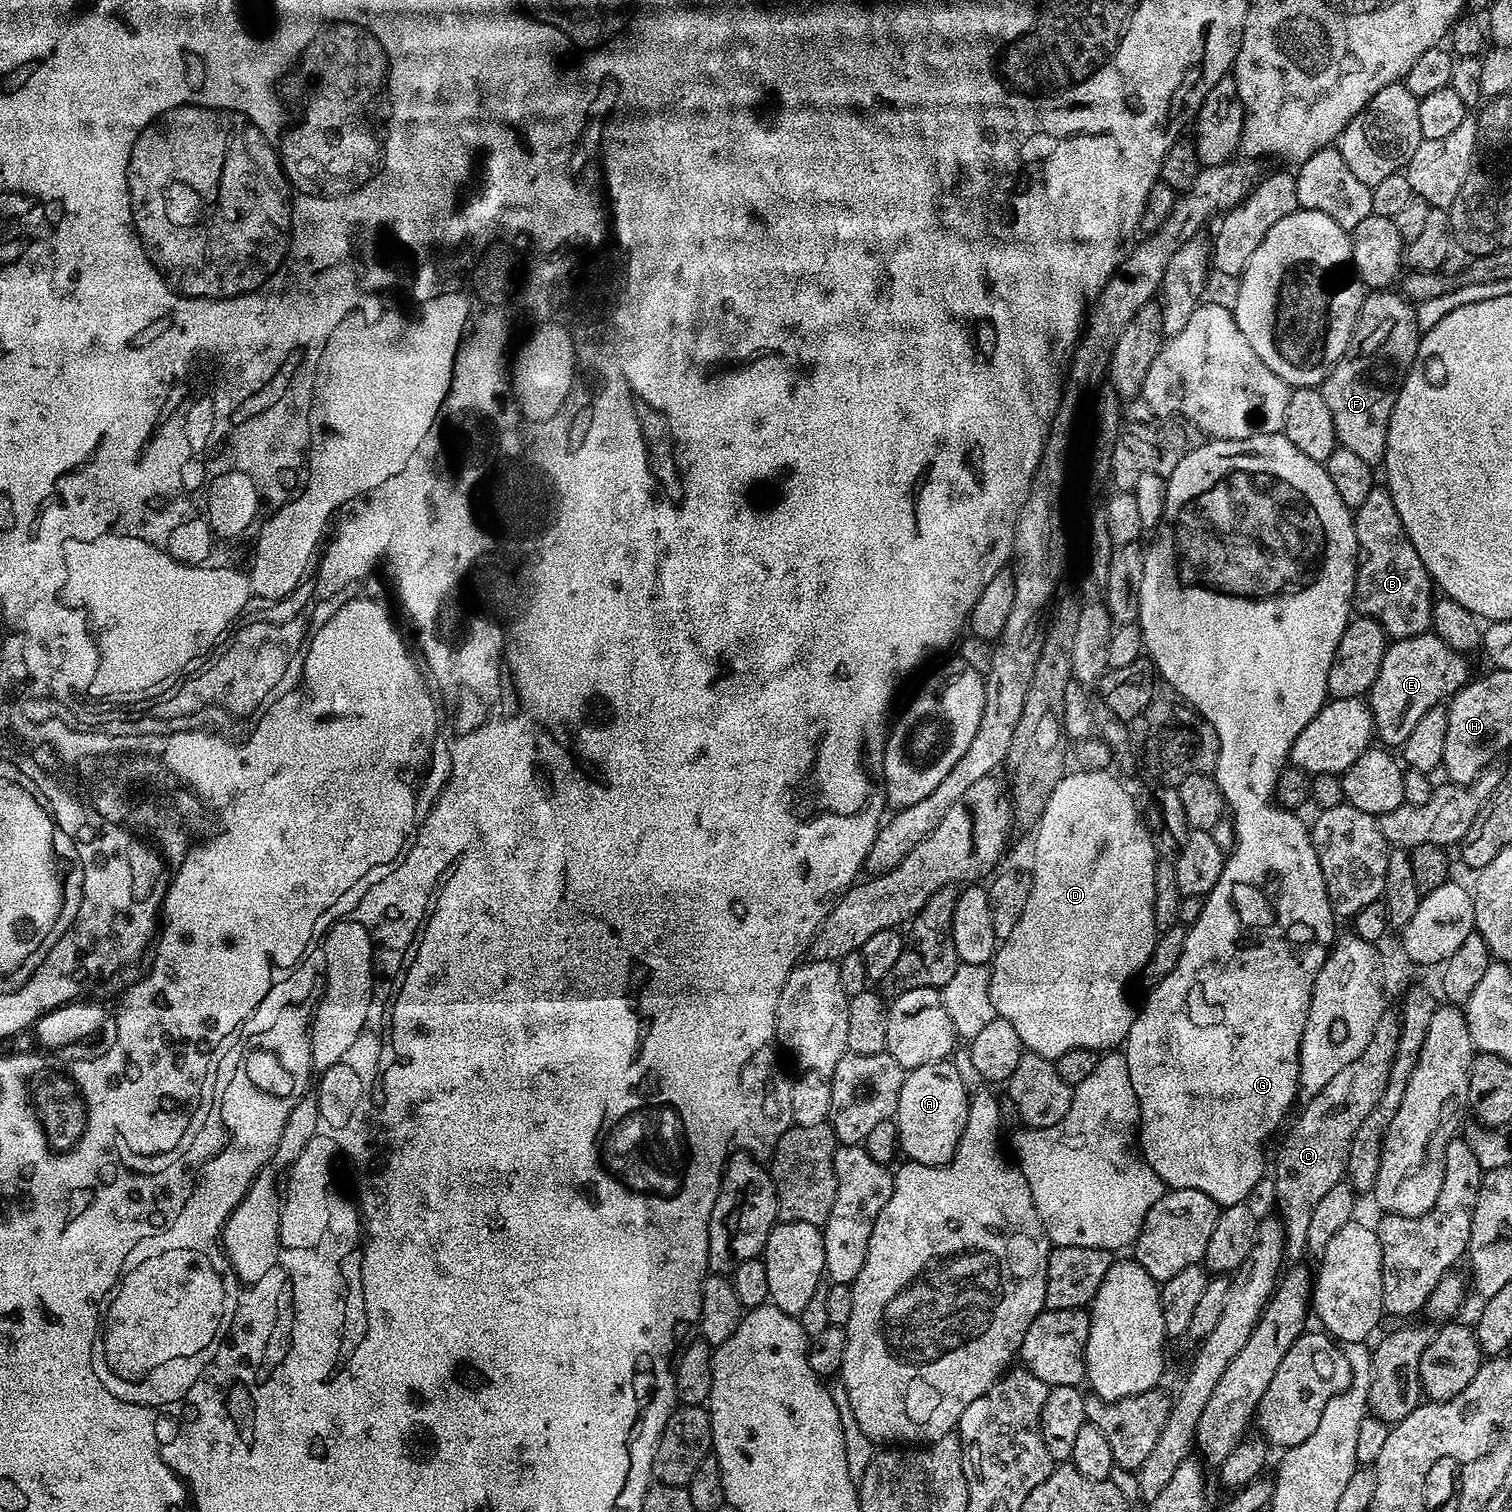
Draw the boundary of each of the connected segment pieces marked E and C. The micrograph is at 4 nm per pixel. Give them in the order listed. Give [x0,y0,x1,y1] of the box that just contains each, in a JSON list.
[[1366,634,1470,746],[1276,1011,1400,1261]]

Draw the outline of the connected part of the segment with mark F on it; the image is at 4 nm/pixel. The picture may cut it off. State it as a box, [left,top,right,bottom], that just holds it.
[1322,290,1421,466]

